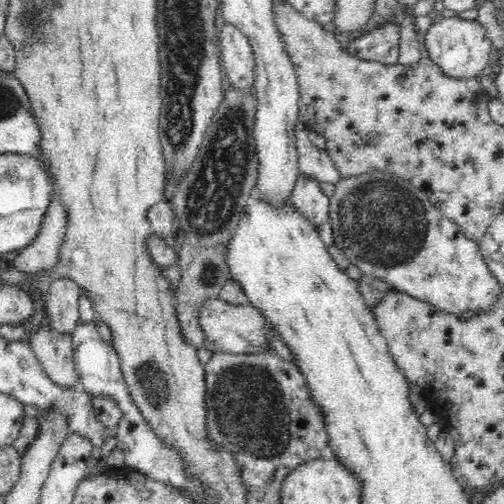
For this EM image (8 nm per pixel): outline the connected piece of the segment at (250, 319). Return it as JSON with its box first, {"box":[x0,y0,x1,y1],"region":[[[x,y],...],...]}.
{"box":[199,298,278,354],"region":[[[218,298],[204,302],[199,314],[200,327],[206,339],[213,342],[216,351],[231,354],[256,354],[258,351],[270,349],[268,342],[278,338],[276,331],[268,325],[264,315],[250,304],[236,306],[223,302]]]}

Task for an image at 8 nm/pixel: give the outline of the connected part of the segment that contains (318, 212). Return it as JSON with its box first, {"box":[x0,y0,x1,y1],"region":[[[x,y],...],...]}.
{"box":[291,174,330,226],"region":[[[299,174],[292,188],[291,204],[308,222],[320,226],[329,221],[330,199],[320,191],[320,182]]]}

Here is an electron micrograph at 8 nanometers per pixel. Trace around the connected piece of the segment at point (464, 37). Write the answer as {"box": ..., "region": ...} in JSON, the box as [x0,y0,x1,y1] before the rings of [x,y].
{"box":[422,16,493,78],"region":[[[458,16],[444,17],[435,21],[422,35],[424,52],[442,69],[446,76],[452,78],[472,78],[482,75],[482,70],[490,62],[493,46],[486,36],[486,28],[475,20],[466,20]]]}

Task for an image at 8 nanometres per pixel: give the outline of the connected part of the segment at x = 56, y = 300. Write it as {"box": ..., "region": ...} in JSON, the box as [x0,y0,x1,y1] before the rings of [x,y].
{"box":[46,278,81,334],"region":[[[59,278],[53,280],[48,288],[46,317],[49,326],[57,334],[74,334],[80,318],[81,292],[74,279]]]}

